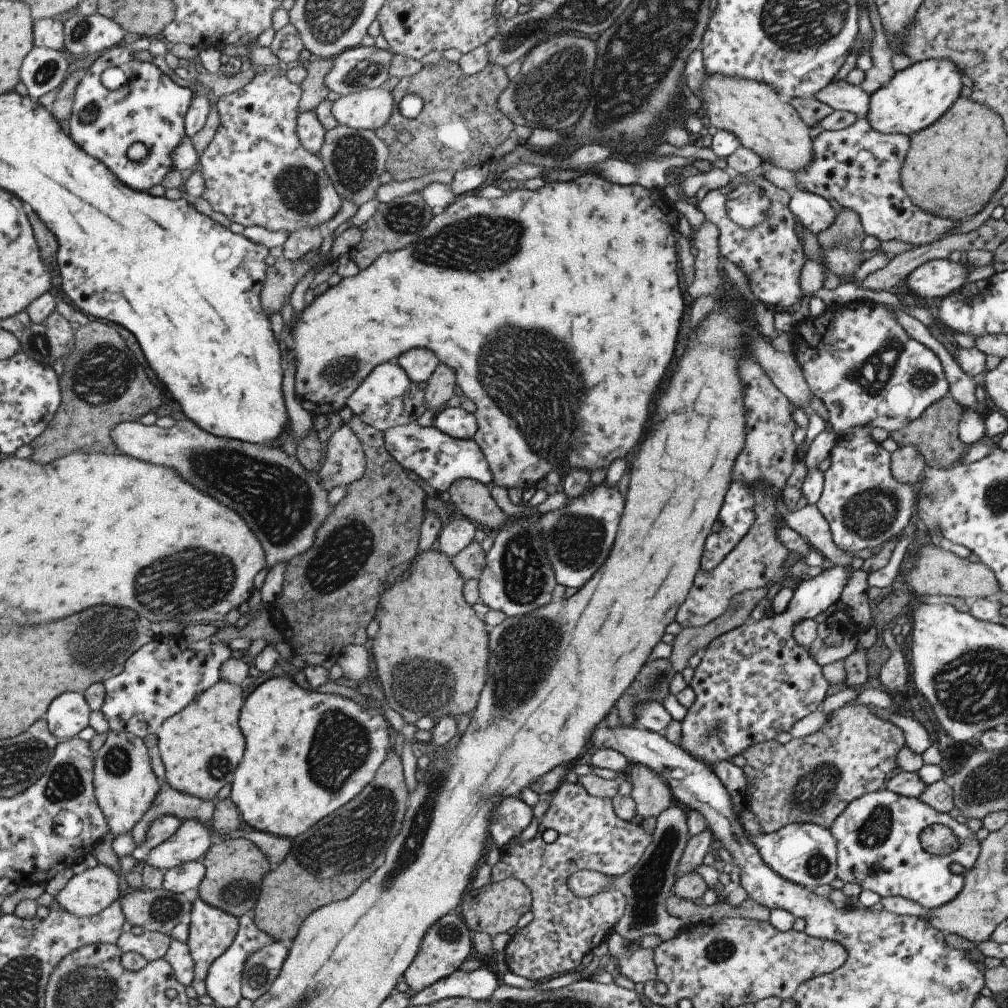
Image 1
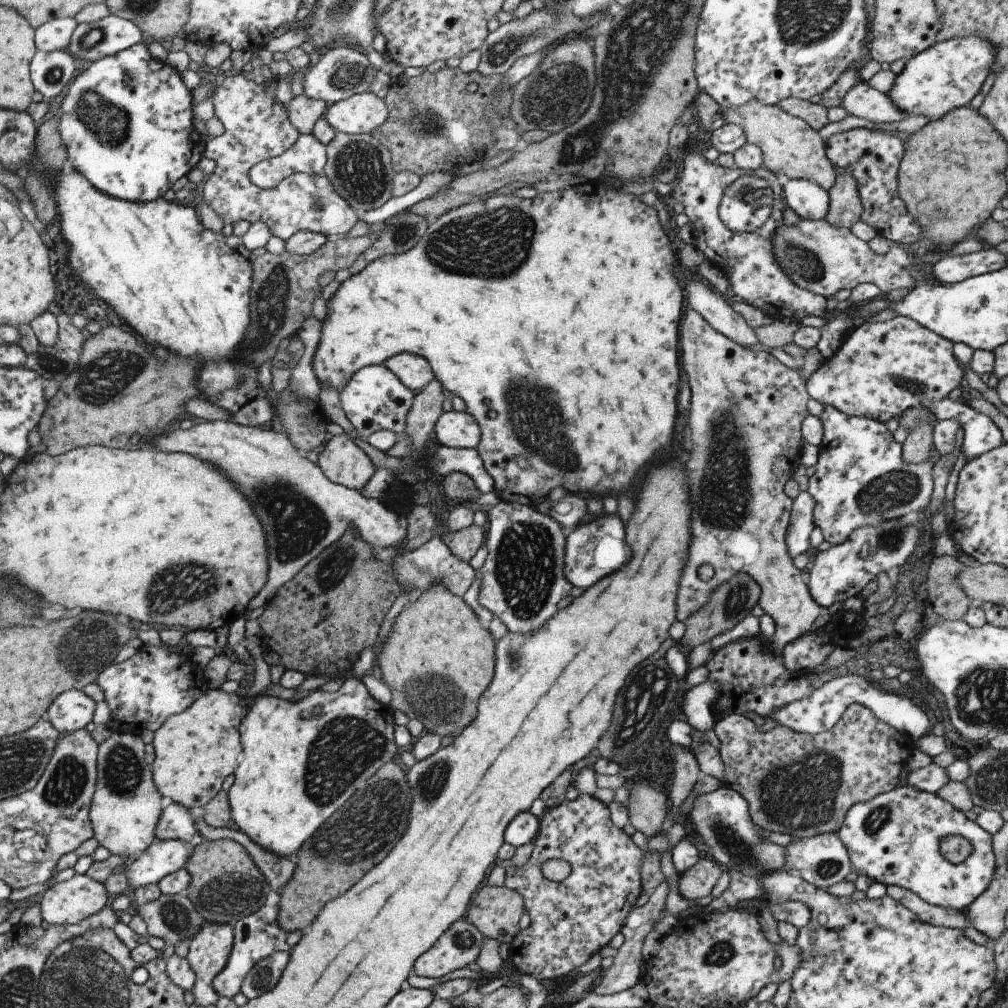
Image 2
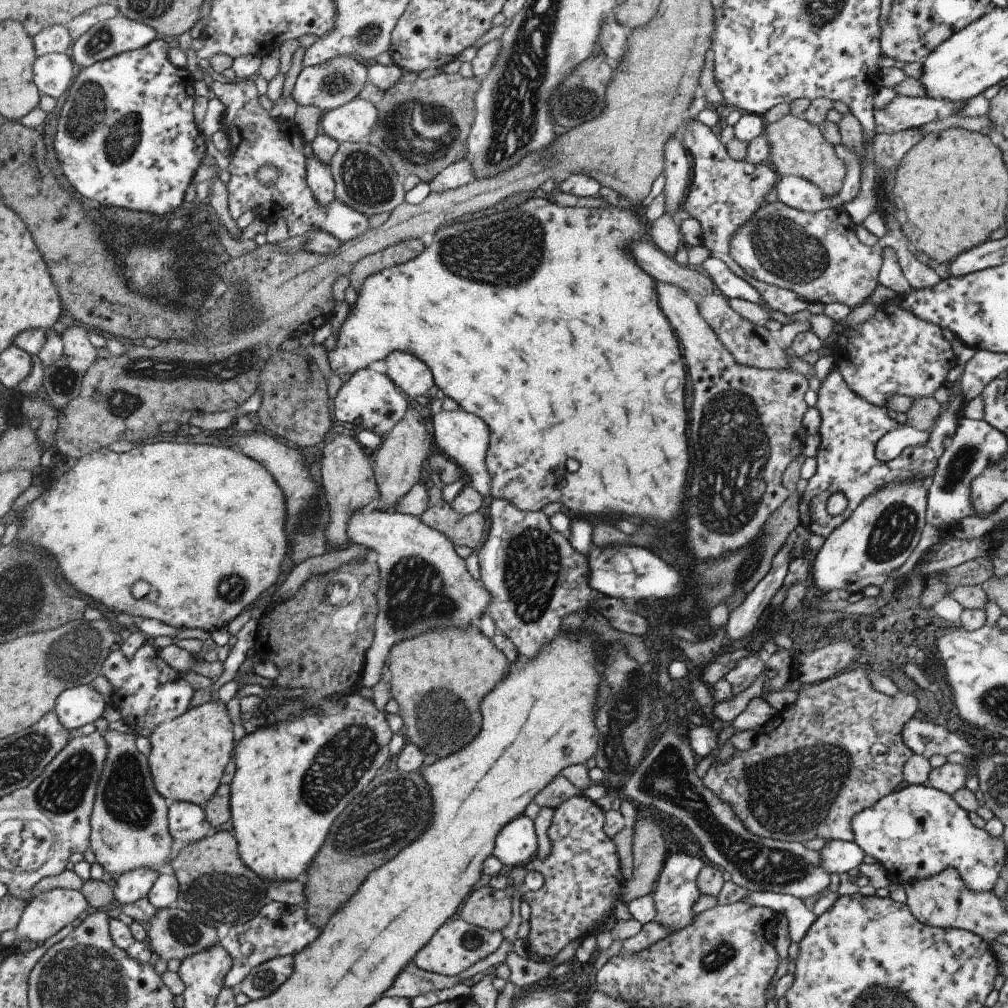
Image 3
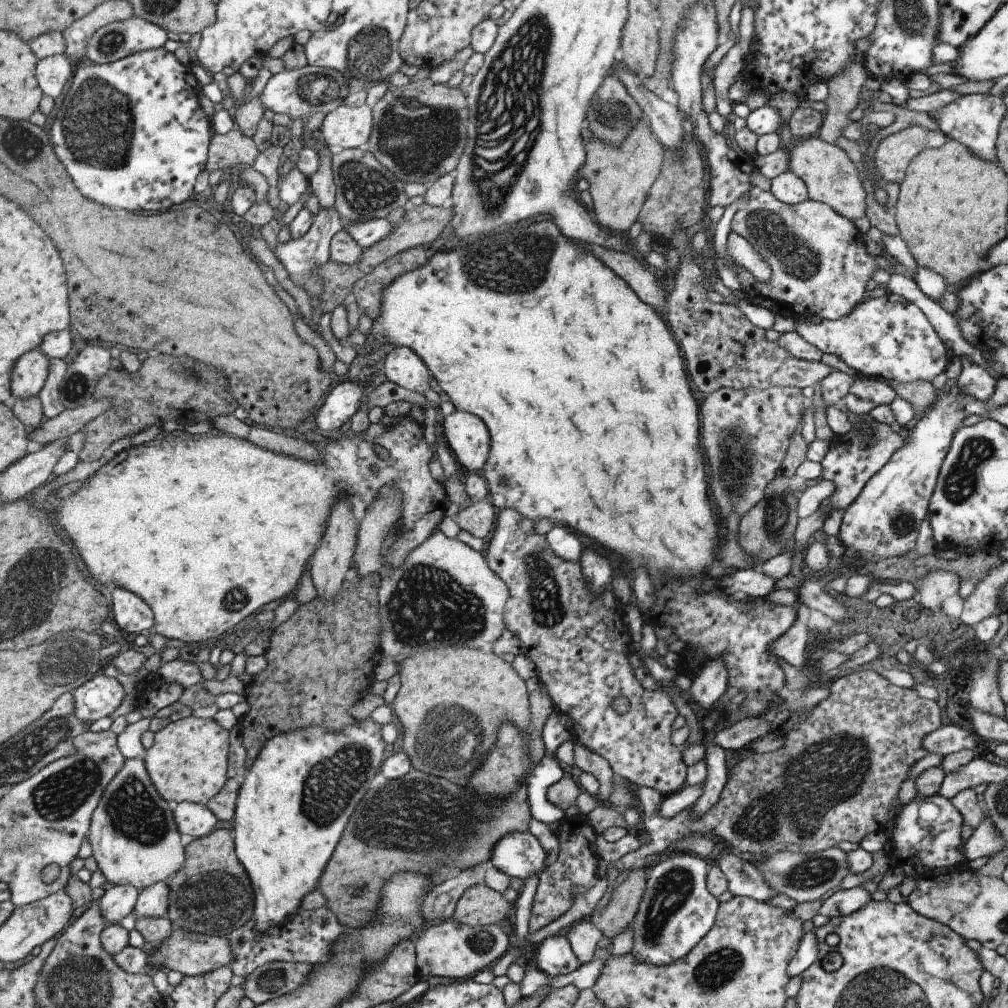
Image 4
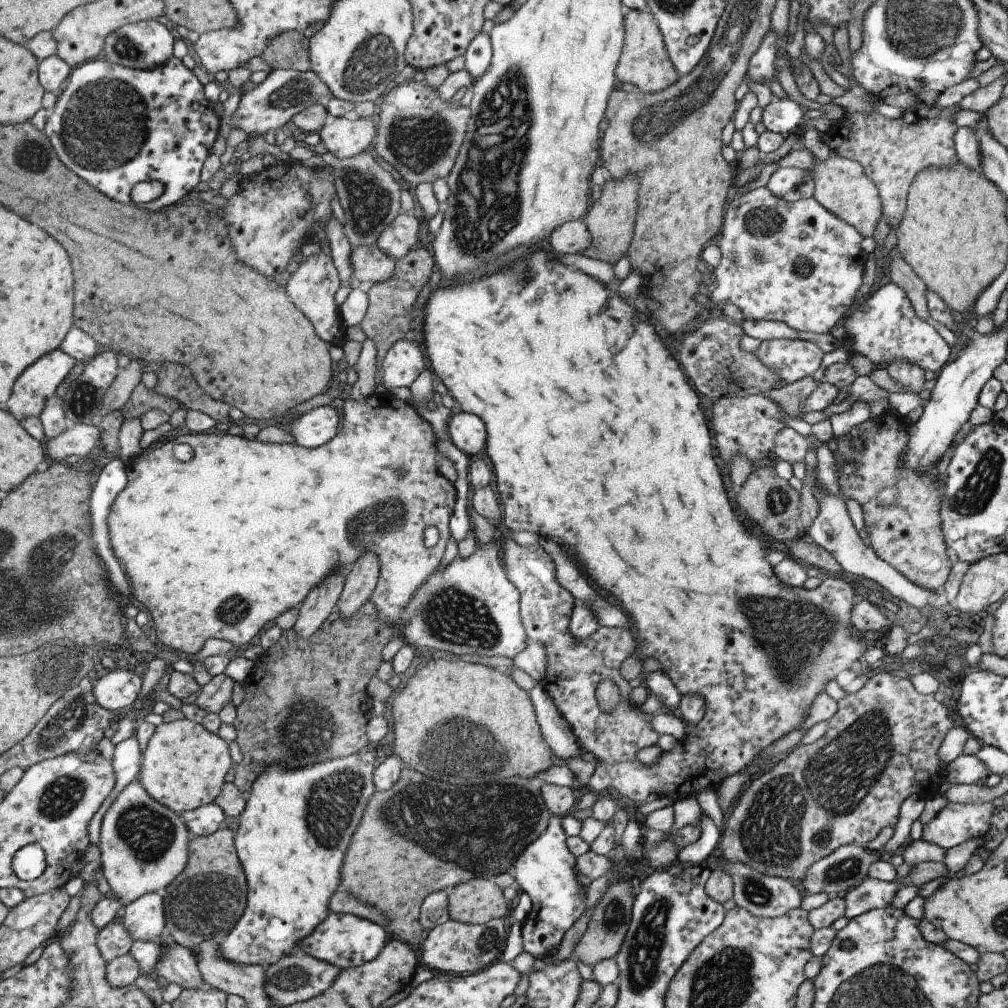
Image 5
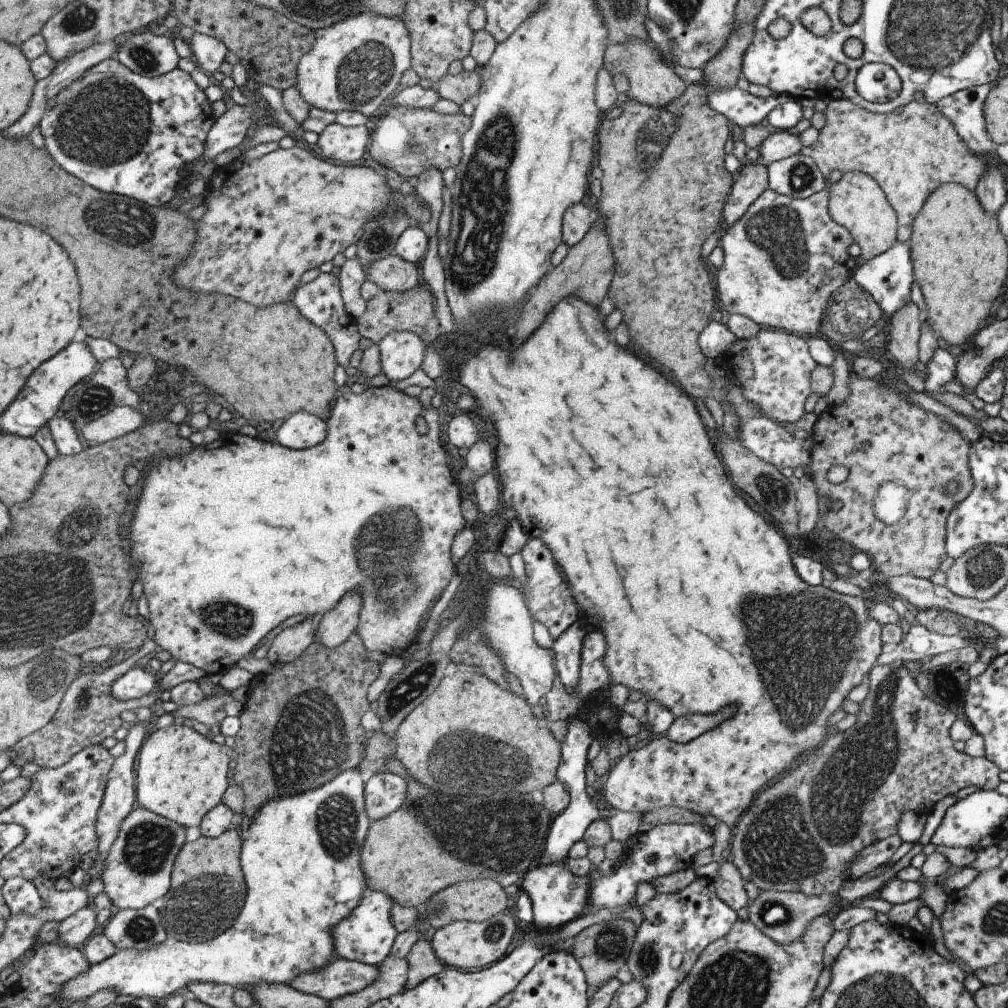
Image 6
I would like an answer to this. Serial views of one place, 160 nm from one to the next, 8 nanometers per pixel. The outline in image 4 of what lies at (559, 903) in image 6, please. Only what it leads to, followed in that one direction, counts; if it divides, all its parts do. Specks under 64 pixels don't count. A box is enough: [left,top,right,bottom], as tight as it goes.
[488,831,580,976]

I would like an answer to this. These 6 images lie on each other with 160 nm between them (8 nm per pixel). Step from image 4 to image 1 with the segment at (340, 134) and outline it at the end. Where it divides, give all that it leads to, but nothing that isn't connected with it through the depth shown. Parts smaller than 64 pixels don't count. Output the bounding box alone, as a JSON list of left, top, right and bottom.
[331,85,394,131]

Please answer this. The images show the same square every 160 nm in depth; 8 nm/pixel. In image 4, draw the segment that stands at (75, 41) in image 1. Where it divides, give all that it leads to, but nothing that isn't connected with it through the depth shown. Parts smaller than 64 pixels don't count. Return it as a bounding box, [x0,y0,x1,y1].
[86,17,169,63]

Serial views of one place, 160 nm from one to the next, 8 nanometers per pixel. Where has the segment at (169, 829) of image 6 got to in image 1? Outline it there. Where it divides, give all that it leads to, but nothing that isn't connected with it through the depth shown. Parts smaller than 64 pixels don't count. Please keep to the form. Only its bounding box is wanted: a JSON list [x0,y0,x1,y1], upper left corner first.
[94,730,162,833]

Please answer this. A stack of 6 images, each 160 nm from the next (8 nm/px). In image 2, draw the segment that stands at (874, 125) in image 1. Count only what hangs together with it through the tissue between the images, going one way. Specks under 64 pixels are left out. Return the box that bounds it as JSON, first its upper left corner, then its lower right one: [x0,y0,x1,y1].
[886,37,994,117]

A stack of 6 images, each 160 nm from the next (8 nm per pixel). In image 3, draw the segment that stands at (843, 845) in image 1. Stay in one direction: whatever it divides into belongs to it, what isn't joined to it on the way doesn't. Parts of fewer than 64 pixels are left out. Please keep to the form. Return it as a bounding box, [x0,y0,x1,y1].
[848,784,1004,893]

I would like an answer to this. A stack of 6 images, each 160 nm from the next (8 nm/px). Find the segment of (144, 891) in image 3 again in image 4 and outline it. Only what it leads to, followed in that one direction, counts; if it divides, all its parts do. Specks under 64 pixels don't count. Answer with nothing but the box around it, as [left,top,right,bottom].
[99,884,141,924]

